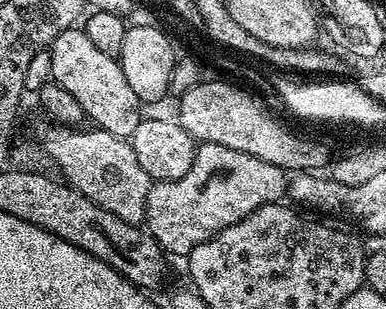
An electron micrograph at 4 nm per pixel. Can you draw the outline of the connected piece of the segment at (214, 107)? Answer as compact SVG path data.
M223 78L217 79L221 80L204 79L193 86L193 90L178 97L177 123L196 142L229 146L229 150L253 154L253 158L261 158L261 162L269 162L295 174L304 170L319 170L323 163L328 163L325 145L290 132L281 121L274 120L269 114L271 112L259 100L255 101L245 89L238 88L235 84L226 84Z

